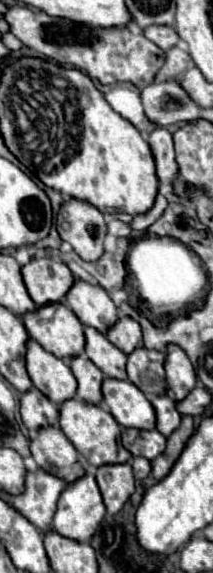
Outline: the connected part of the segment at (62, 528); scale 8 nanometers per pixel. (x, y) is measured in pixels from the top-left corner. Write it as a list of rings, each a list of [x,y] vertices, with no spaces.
[[[86,472],[74,482],[68,482],[60,494],[54,514],[54,530],[60,536],[90,542],[98,522],[104,518],[104,502],[92,472]]]

